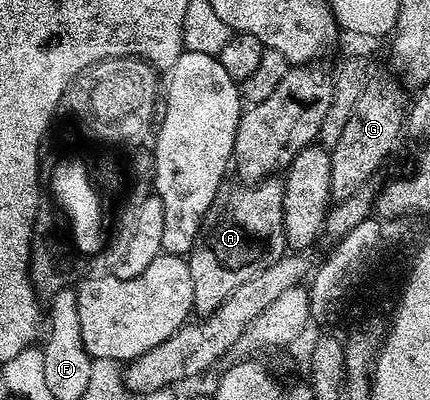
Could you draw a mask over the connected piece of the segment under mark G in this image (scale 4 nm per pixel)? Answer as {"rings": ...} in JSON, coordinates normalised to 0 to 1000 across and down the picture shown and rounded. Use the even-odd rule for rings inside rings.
{"rings":[[[877,203],[851,210],[851,230],[837,243],[837,253],[828,253],[828,273],[809,300],[809,313],[800,313],[800,333],[791,333],[791,353],[781,353],[767,378],[770,500],[805,498],[851,455],[867,450],[877,440],[879,415],[905,393],[926,345],[940,338],[949,248],[935,240],[937,220],[926,218],[912,208]]]}

